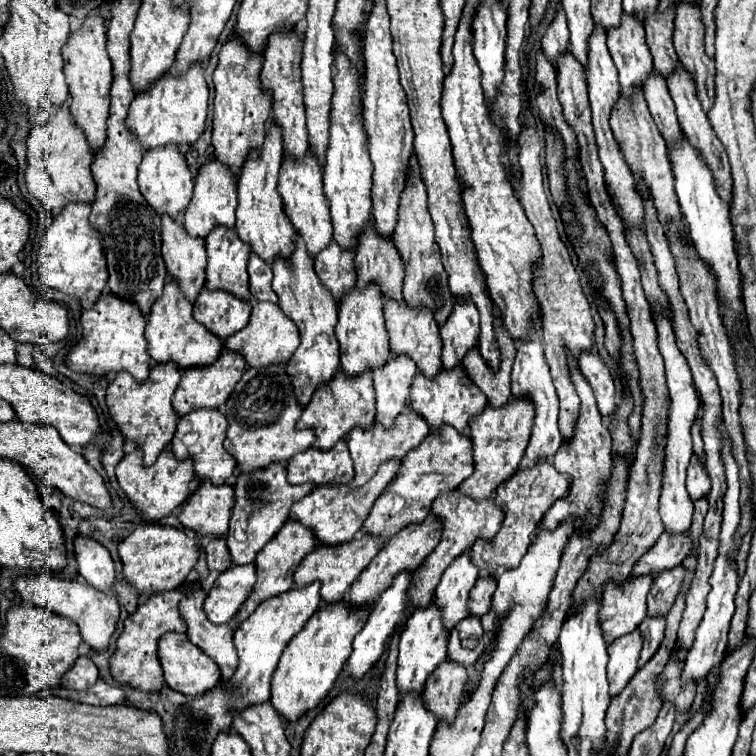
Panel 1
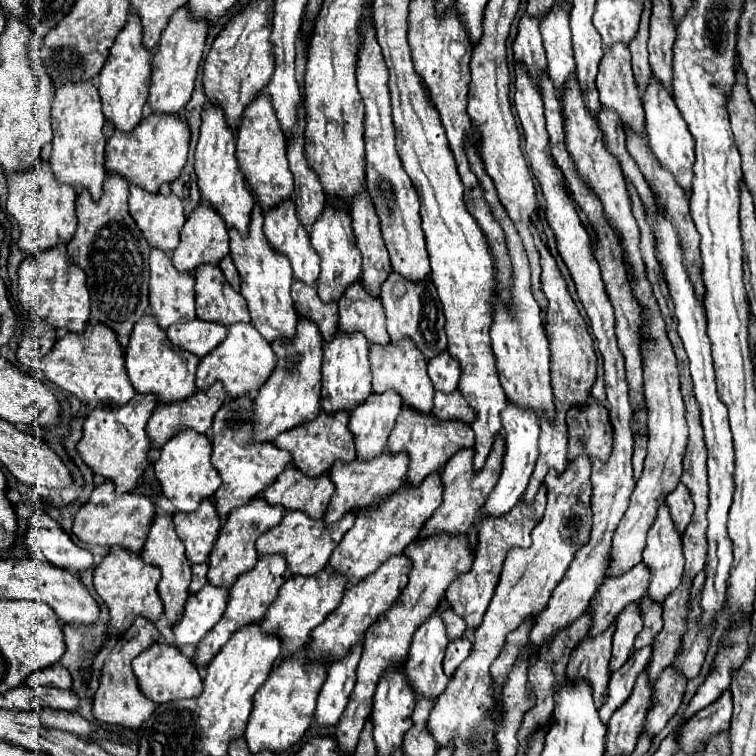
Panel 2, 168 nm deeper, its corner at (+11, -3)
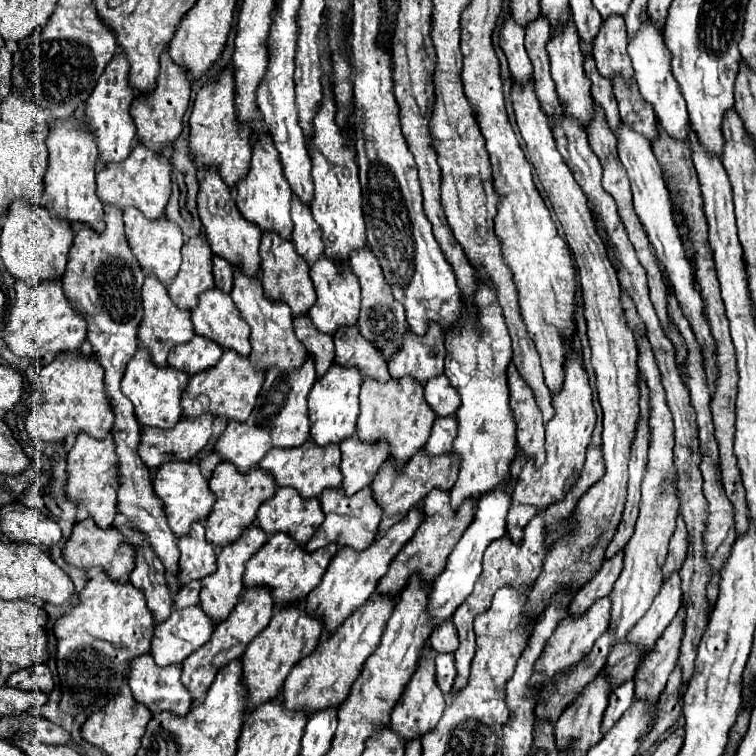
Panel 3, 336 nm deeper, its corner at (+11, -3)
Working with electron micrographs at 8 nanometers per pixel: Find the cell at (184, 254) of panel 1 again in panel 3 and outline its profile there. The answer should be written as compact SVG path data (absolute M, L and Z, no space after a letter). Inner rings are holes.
M147 275L145 277L141 299L143 299L143 321L139 325L137 337L139 337L139 341L145 347L149 347L149 353L151 353L153 363L165 365L167 363L167 353L169 353L169 349L173 345L187 343L189 339L195 337L195 331L193 331L193 325L191 325L191 313L185 311L185 309L179 309L171 301L167 287L155 275Z

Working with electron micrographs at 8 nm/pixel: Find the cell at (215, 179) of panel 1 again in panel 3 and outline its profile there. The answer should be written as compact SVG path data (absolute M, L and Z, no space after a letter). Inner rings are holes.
M203 235L187 239L181 249L183 265L169 285L173 303L181 309L193 309L197 295L215 285L213 281L213 251Z

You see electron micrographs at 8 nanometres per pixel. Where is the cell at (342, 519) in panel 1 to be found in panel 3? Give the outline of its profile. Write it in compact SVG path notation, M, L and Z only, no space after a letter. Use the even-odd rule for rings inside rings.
M279 531L277 535L271 535L267 539L267 543L247 561L247 571L243 575L243 581L247 587L267 585L277 603L279 601L281 603L295 603L295 601L305 599L309 595L309 591L313 591L313 587L317 587L329 561L335 557L335 553L337 553L337 543L309 553L289 533Z

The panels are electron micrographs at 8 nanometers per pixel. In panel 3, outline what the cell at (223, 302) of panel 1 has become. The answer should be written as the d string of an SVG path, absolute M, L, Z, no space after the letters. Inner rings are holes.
M195 335L191 341L171 347L167 363L171 367L183 369L189 375L195 375L207 367L213 367L223 353L223 347L219 343L213 343L211 339L203 339L201 335Z

